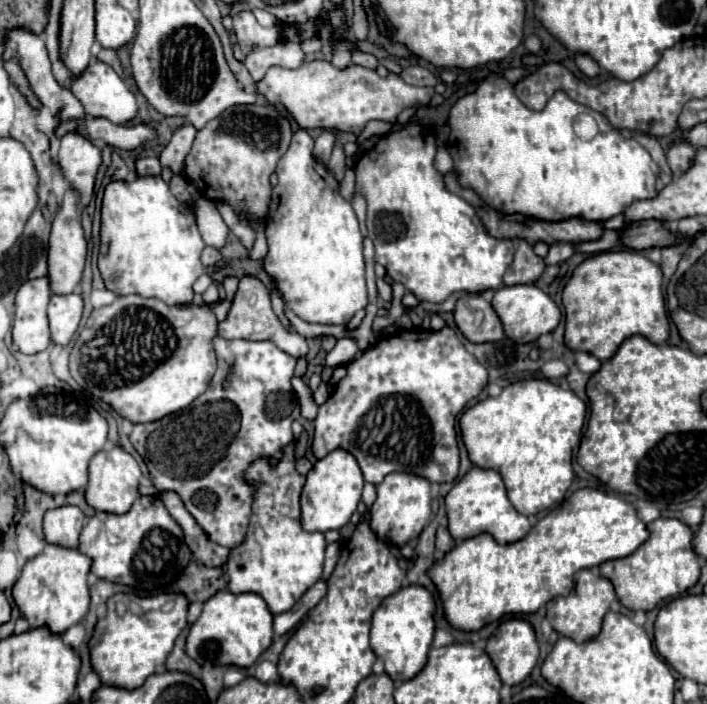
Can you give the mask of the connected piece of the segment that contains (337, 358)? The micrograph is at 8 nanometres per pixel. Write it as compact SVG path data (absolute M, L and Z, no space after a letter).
M339 338L335 348L327 354L327 366L335 368L341 364L349 364L357 356L357 352L359 352L359 348L353 338Z

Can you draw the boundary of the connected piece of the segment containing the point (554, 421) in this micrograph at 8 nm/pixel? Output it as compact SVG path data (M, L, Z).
M531 378L509 384L497 398L481 400L465 410L459 428L473 466L497 470L515 510L531 516L563 500L573 480L571 458L581 440L585 414L587 406L575 392Z

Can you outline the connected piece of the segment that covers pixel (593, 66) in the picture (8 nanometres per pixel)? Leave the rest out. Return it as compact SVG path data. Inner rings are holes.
M579 54L579 56L575 56L575 64L577 64L577 68L579 68L585 76L589 76L589 78L595 78L595 76L599 74L599 64L597 64L591 56Z

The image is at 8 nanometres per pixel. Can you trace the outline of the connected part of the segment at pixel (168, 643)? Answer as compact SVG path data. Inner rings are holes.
M115 594L107 600L107 614L97 620L93 636L89 640L91 668L103 684L113 684L115 688L139 688L147 676L151 676L165 658L169 656L175 638L187 626L187 598L183 594L157 594L157 596L133 596L133 594Z

